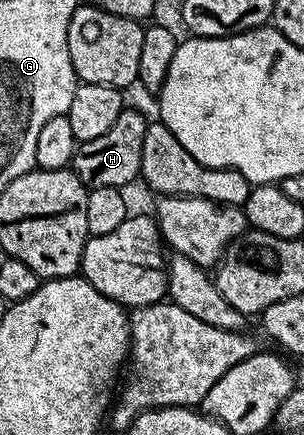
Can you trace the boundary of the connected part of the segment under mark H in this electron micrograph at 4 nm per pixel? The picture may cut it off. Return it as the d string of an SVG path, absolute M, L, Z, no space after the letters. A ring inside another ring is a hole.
M123 107L120 118L100 138L81 141L74 154L72 170L80 177L87 189L108 186L109 188L125 189L135 179L139 179L144 154L144 134L146 133L147 117L144 118L136 109Z

